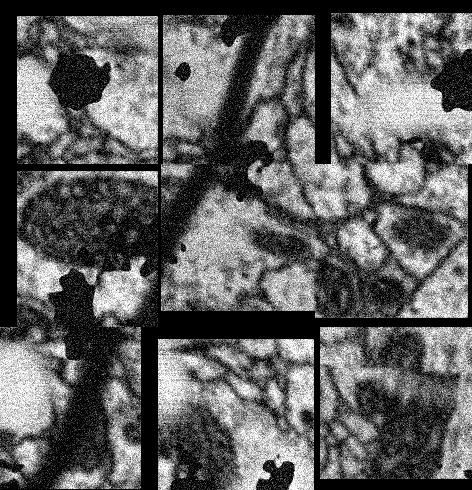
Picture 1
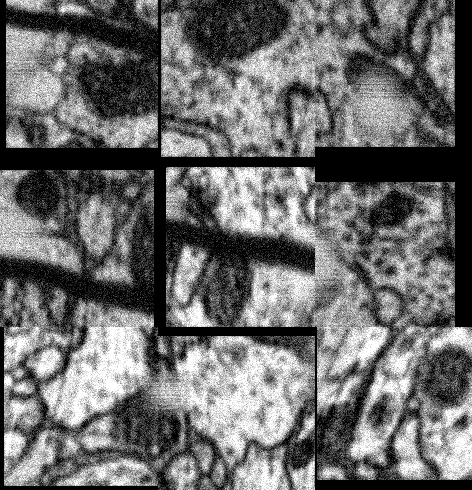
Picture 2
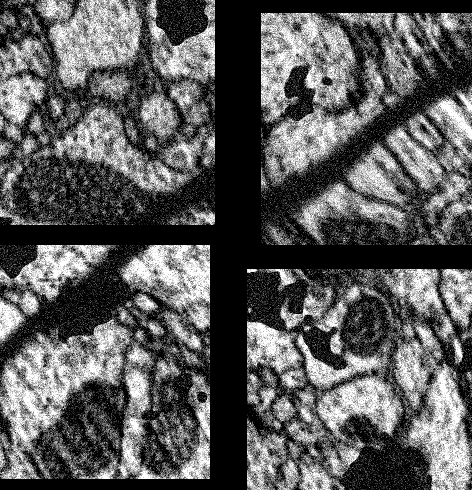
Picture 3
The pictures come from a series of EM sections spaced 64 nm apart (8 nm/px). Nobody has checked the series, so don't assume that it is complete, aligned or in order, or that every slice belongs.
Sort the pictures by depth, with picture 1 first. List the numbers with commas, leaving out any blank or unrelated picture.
1, 3, 2

